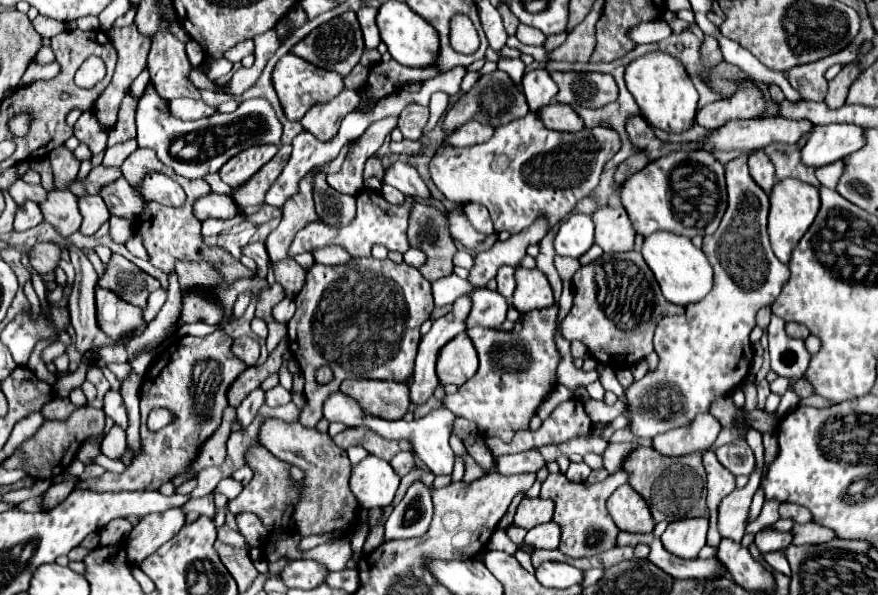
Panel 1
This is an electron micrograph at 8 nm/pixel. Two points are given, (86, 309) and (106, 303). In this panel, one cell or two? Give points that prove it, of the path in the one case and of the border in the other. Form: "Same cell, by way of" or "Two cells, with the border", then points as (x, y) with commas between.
Two cells, with the border (97, 285), (95, 301), (98, 324), (110, 338), (119, 341)

